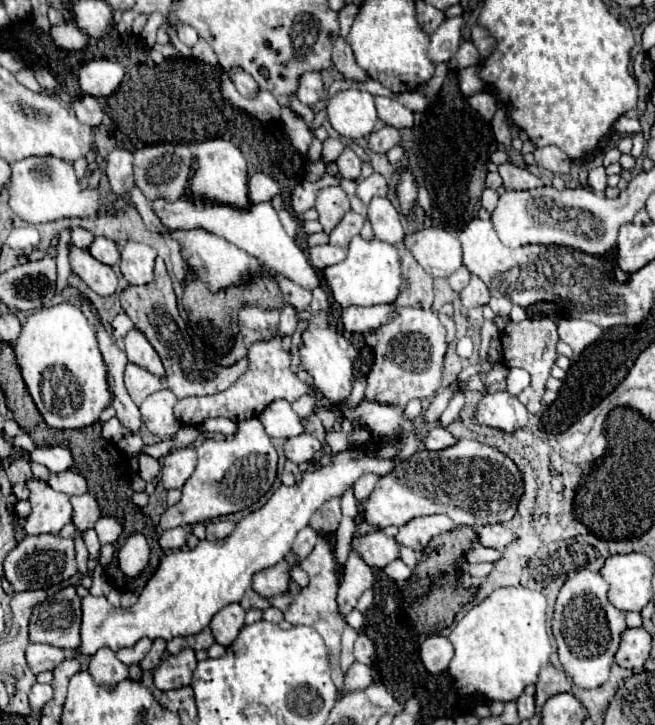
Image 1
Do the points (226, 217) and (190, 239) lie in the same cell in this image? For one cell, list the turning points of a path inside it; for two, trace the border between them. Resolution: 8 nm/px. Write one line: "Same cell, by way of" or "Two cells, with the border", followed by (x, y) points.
Two cells, with the border (172, 231), (203, 228), (208, 230), (208, 232), (213, 232), (222, 238), (226, 238), (226, 240), (235, 244), (238, 248), (261, 260)

